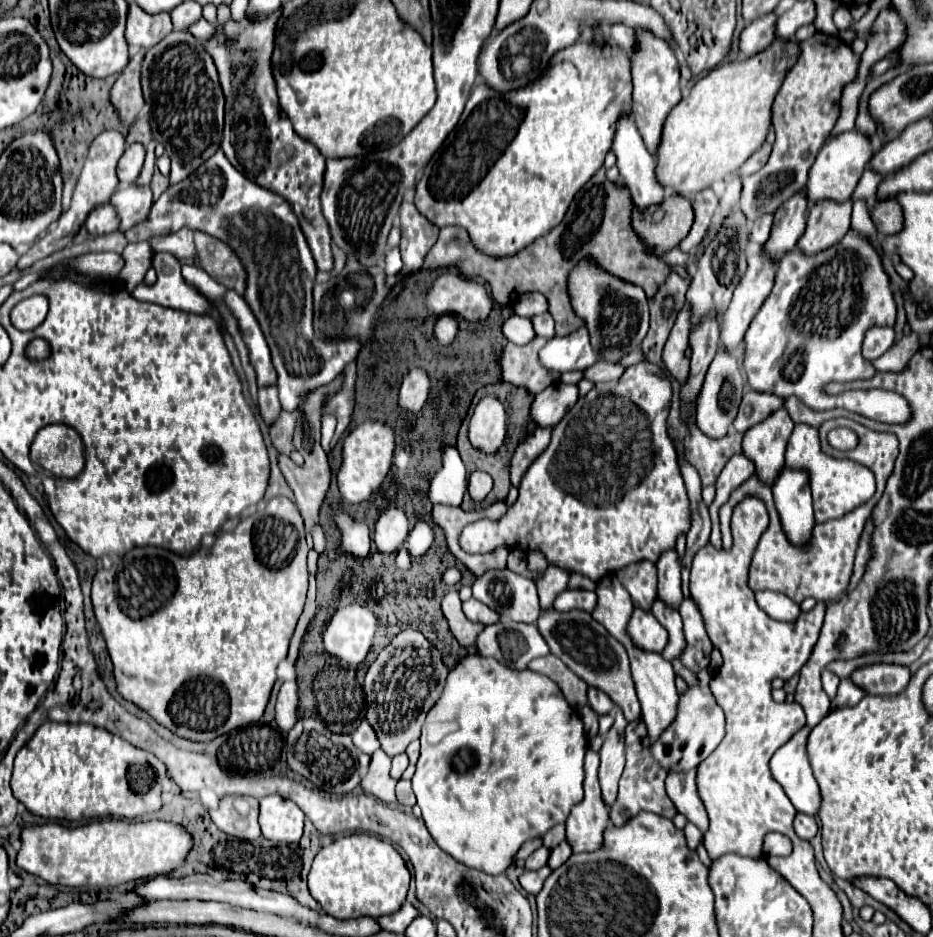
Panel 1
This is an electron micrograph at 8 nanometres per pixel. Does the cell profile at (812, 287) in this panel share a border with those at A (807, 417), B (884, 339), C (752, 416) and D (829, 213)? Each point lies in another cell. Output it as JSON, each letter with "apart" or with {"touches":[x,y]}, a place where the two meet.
{"A":{"touches":[807,405]},"B":{"touches":[864,336]},"C":{"touches":[767,392]},"D":{"touches":[822,250]}}

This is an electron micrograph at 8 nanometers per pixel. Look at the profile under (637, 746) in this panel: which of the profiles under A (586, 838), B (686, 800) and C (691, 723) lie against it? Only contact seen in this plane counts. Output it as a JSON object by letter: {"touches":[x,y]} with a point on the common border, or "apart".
{"A":{"touches":[608,815]},"B":{"touches":[667,795]},"C":{"touches":[655,759]}}

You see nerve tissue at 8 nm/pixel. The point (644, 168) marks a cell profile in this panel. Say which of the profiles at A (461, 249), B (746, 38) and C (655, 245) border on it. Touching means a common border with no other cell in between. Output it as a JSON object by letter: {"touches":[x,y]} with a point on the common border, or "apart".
{"A":{"touches":[629,192]},"B":"apart","C":{"touches":[650,204]}}

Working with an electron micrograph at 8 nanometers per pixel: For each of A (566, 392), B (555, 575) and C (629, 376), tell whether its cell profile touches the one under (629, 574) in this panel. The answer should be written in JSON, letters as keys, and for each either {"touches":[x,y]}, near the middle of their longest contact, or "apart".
{"A":"apart","B":"apart","C":{"touches":[634,562]}}

